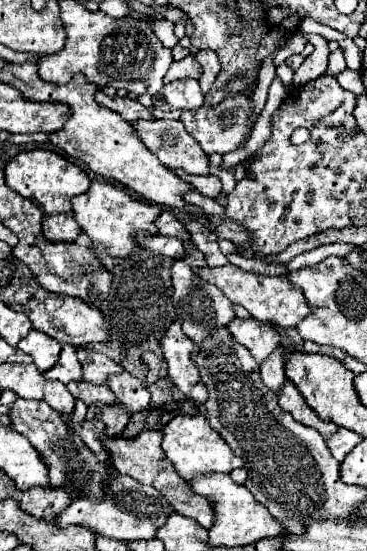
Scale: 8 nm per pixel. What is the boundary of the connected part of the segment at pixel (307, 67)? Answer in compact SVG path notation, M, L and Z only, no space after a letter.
M303 34L303 37L305 37L307 43L311 43L315 49L313 49L311 55L305 57L303 65L295 71L295 79L293 79L295 85L309 83L309 81L321 77L321 75L325 73L325 69L327 69L327 57L329 57L327 39L318 34Z

